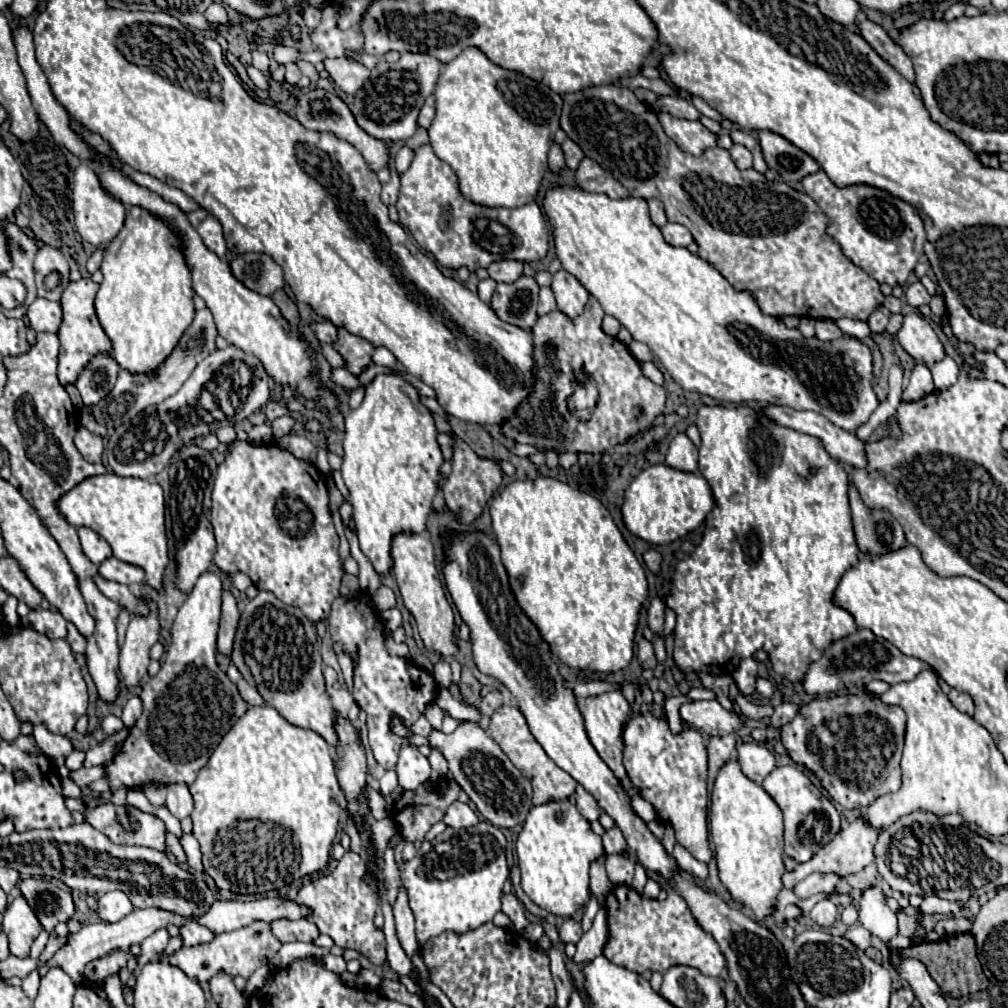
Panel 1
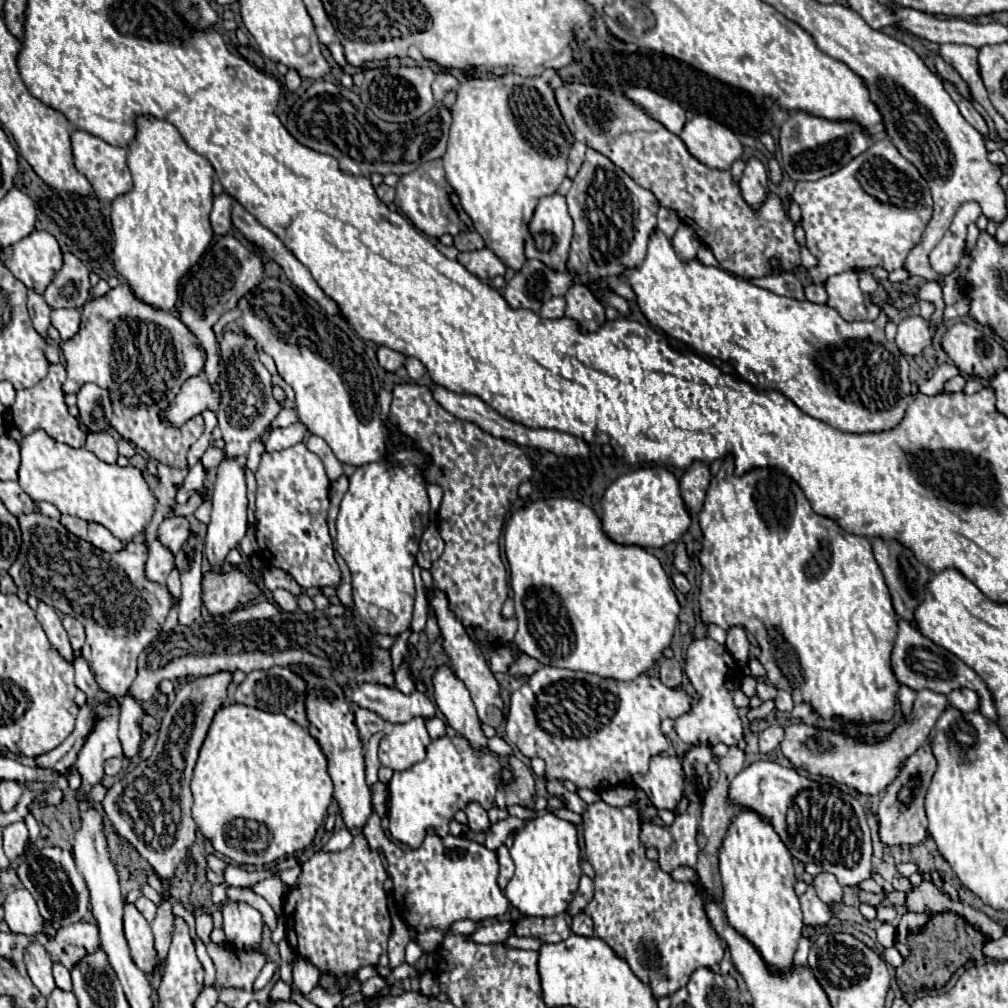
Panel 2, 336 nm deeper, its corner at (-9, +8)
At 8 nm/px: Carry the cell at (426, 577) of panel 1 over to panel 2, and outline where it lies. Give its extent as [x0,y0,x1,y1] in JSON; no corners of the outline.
[421,570,507,728]

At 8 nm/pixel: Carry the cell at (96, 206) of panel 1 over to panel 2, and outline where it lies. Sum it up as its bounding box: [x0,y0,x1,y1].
[71,130,133,202]

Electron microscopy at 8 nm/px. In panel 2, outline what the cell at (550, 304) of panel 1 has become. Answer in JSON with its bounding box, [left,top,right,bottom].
[539,296,565,318]

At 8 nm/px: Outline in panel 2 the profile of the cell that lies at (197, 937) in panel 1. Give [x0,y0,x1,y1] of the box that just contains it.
[221,902,261,948]

